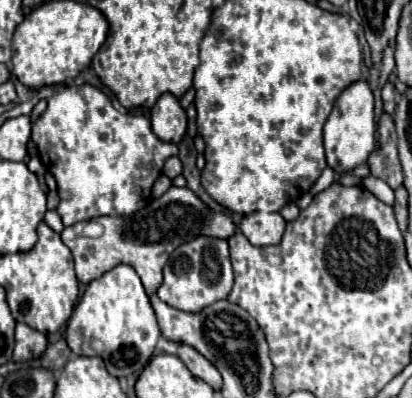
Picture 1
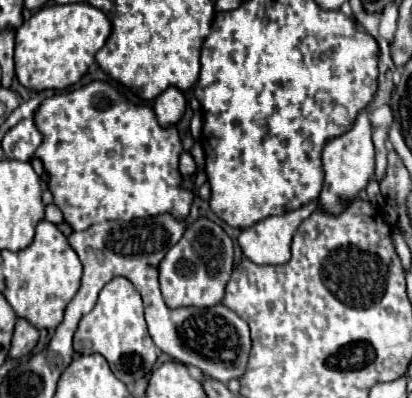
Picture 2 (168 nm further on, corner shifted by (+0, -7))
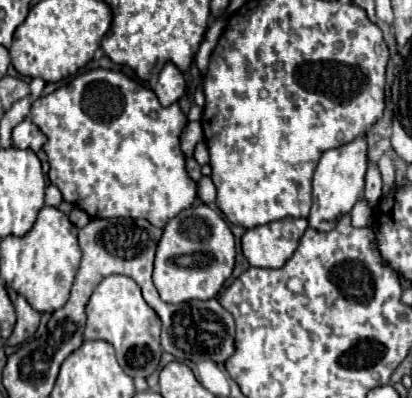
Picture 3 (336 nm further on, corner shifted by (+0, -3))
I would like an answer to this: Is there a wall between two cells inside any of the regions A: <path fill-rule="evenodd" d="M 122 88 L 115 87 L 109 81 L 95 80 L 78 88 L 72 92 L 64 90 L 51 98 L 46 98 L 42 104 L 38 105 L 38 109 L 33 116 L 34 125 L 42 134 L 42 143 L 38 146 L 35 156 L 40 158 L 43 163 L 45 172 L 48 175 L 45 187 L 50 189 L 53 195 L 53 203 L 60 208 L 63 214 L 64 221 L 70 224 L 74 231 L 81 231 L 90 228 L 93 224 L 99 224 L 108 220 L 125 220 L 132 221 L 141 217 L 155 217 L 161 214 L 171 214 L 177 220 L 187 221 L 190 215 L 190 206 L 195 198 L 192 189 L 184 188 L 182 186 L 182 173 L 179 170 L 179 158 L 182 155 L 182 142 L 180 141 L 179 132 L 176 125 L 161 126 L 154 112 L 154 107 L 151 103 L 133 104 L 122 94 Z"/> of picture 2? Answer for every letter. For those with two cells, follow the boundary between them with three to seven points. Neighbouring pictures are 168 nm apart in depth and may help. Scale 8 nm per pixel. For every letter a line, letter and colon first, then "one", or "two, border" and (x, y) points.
A: one

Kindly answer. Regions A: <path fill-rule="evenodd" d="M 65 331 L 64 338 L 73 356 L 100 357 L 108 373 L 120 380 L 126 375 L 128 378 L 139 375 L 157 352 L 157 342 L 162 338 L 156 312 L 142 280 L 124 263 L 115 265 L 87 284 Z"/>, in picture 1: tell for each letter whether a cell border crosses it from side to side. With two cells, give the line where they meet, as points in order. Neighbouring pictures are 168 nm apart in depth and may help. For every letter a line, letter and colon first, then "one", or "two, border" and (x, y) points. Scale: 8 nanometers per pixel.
A: one

